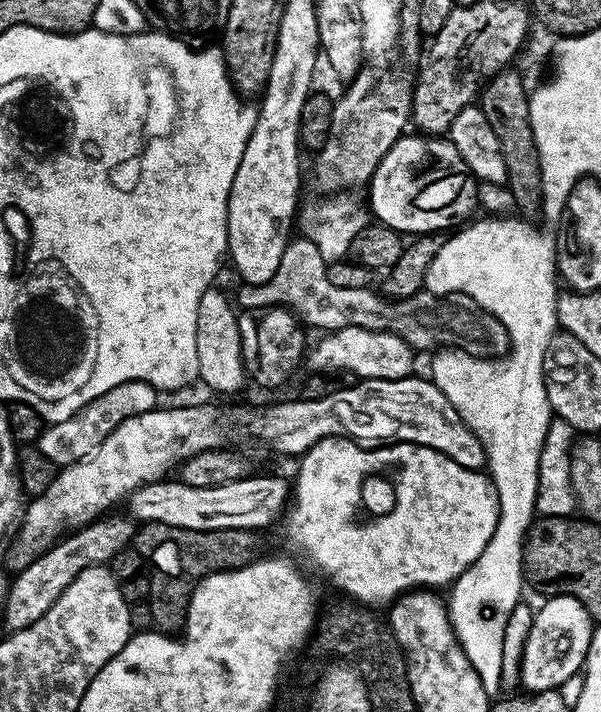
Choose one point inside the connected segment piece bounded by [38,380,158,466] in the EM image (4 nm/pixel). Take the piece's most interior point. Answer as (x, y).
(64, 443)

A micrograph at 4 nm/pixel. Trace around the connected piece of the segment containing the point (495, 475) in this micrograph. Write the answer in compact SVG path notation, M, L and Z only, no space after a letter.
M484 218L488 220L477 219L475 222L469 223L467 226L461 227L459 230L453 231L447 237L442 246L442 250L438 250L438 254L434 254L434 262L428 264L426 270L426 278L424 279L424 288L429 292L433 292L435 296L449 296L457 292L458 294L466 294L470 298L474 298L474 302L478 302L478 306L482 306L490 314L494 314L502 322L502 326L506 326L508 331L509 350L507 356L493 358L491 360L483 360L477 356L470 355L469 352L461 352L451 346L444 346L435 353L436 356L432 360L432 373L430 379L433 384L438 386L438 390L442 390L442 394L450 402L450 406L454 406L454 410L461 418L470 431L478 437L484 447L484 455L486 457L486 472L490 477L492 485L496 488L496 497L500 503L500 517L494 526L494 534L490 534L490 542L486 542L486 550L482 550L482 554L478 554L478 558L471 564L457 580L451 585L452 597L447 597L446 607L448 609L448 620L452 624L452 631L456 633L456 642L460 645L460 649L464 651L464 657L472 666L472 671L478 674L478 678L484 684L485 689L493 690L500 684L500 671L506 668L504 655L502 654L502 638L506 630L506 622L510 618L510 614L514 610L516 604L521 603L520 587L525 587L526 577L524 575L524 538L528 534L529 528L534 523L534 517L537 515L535 498L538 494L539 480L539 460L541 453L544 451L544 439L547 437L547 430L550 426L554 413L550 402L548 401L548 388L544 384L544 357L548 355L548 347L553 336L558 331L558 325L555 314L556 299L558 297L558 273L556 271L556 261L554 259L554 244L551 239L548 240L544 236L540 236L540 232L530 225L524 224L503 224L500 218Z

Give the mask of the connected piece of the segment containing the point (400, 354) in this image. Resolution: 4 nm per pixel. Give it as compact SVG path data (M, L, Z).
M358 326L337 328L329 331L316 345L311 345L307 353L309 369L320 374L343 372L351 374L360 380L400 380L403 376L413 375L412 356L413 348L393 332L371 332Z

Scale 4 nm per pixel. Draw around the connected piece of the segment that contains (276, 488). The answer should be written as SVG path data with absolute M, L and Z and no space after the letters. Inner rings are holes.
M247 474L240 480L226 482L225 485L210 486L190 486L179 482L177 479L165 478L163 480L153 480L151 484L142 484L131 496L127 497L127 511L131 519L145 524L161 523L165 526L181 527L182 530L196 531L224 531L231 528L245 528L251 530L261 530L272 519L279 517L285 511L290 500L290 484L280 476L254 476Z

